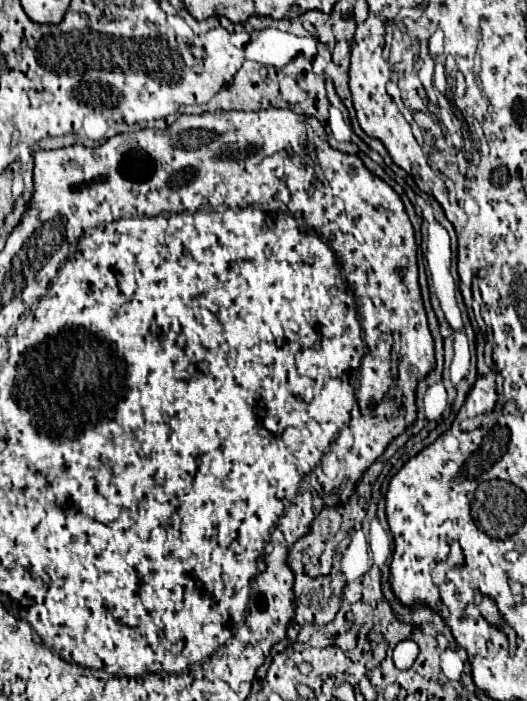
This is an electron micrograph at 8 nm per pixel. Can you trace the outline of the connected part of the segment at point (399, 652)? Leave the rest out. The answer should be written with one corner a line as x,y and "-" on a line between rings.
403,640
393,650
393,662
395,664
413,664
419,654
419,648
413,640

